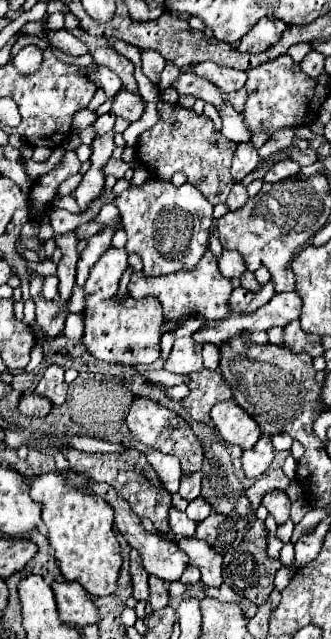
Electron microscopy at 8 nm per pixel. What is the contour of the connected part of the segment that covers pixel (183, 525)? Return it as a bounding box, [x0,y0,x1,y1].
[170,508,196,538]

